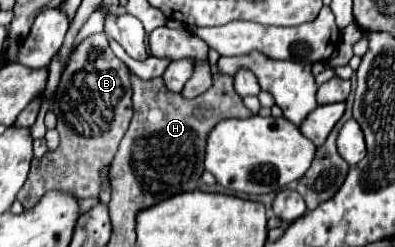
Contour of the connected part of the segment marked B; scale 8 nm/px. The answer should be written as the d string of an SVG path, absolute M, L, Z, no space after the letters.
M93 34L85 42L81 42L75 50L75 54L71 56L69 66L65 68L65 72L61 76L61 82L59 82L59 88L55 94L55 102L51 108L57 116L57 132L61 136L59 148L53 152L47 152L43 158L33 158L29 178L17 194L17 200L23 204L25 210L35 206L35 202L39 202L39 198L47 190L71 190L79 198L97 198L99 196L101 184L103 184L99 170L111 164L111 160L119 148L119 142L125 136L129 122L133 118L131 96L133 96L133 92L131 92L129 68L113 54L113 50L109 48L107 36Z

